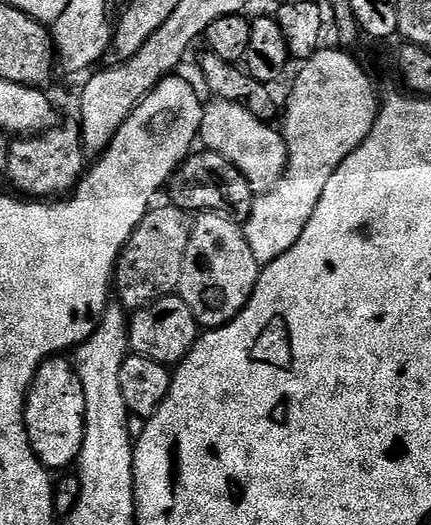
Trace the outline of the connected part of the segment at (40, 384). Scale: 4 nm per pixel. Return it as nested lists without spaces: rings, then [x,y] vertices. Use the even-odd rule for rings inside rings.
[[[63,355],[51,356],[44,360],[42,366],[32,379],[28,387],[28,400],[24,404],[24,425],[30,438],[30,446],[34,454],[49,470],[56,468],[68,468],[80,459],[82,442],[84,441],[84,427],[86,426],[86,394],[82,394],[82,382],[76,373],[76,365],[71,359]]]

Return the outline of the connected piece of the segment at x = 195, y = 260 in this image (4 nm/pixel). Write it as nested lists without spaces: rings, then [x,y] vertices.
[[[202,212],[193,219],[190,246],[186,248],[186,262],[182,262],[182,278],[178,294],[190,306],[190,314],[199,322],[201,329],[211,330],[228,324],[241,310],[248,305],[256,289],[262,265],[254,258],[254,250],[250,250],[250,242],[246,242],[246,234],[241,221],[231,220],[223,212]]]

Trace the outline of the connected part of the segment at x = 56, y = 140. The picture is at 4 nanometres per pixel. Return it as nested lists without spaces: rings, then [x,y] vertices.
[[[75,119],[57,123],[54,128],[47,128],[45,132],[39,134],[24,134],[13,139],[10,143],[10,158],[8,159],[8,170],[6,179],[13,184],[17,193],[28,198],[60,198],[71,193],[75,189],[76,183],[86,171],[86,153],[79,123]]]

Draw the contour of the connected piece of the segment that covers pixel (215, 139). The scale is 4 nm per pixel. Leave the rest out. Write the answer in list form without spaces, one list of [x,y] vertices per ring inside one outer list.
[[[213,99],[211,103],[205,107],[200,127],[199,139],[202,144],[204,140],[203,147],[207,151],[222,154],[222,158],[238,166],[257,193],[267,192],[280,181],[284,167],[288,165],[288,146],[283,135],[241,104],[218,99]]]

